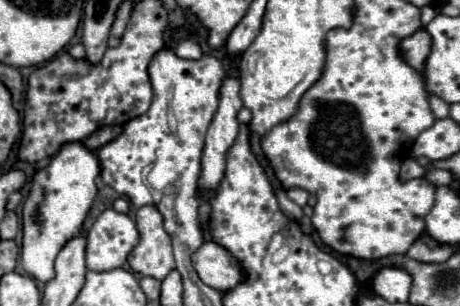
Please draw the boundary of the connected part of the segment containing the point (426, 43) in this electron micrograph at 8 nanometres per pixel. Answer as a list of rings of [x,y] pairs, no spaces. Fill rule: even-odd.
[[[426,29],[416,31],[414,35],[406,37],[400,43],[400,53],[402,53],[404,61],[408,65],[412,65],[418,73],[424,73],[424,65],[430,55],[430,49],[432,49],[432,37],[430,37],[430,33],[426,33]]]

